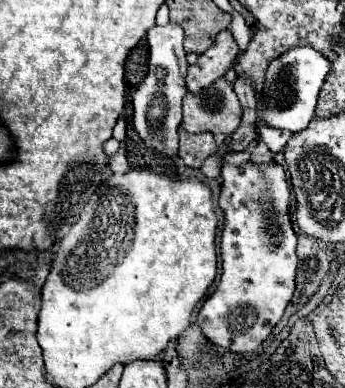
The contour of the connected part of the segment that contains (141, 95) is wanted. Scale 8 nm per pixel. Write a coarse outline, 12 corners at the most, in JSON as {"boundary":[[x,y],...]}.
{"boundary":[[153,27],[133,93],[143,143],[177,159],[189,63],[183,29]]}

